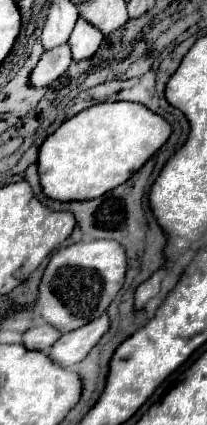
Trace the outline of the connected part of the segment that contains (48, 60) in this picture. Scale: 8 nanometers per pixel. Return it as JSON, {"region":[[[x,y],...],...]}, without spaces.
{"region":[[[68,44],[44,52],[38,66],[30,74],[30,86],[34,88],[50,86],[54,80],[58,80],[68,70],[70,62],[72,62],[72,54],[70,54]]]}

